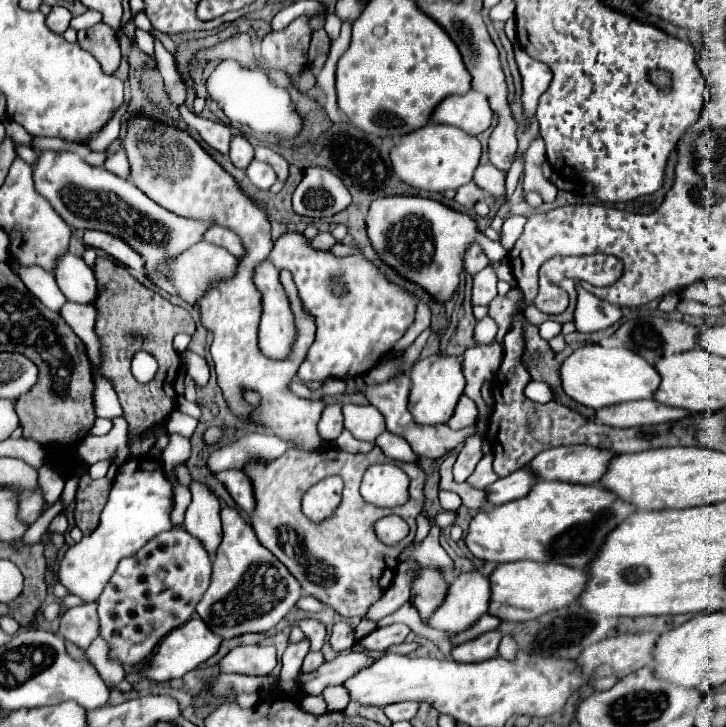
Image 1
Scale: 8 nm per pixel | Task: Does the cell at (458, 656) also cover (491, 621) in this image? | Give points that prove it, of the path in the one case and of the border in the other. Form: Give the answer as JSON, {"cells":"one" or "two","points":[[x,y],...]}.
{"cells":"two","points":[[456,645],[464,644],[465,642],[474,640],[475,638],[478,638],[479,636],[486,634],[487,632],[491,632],[493,630],[498,629]]}

